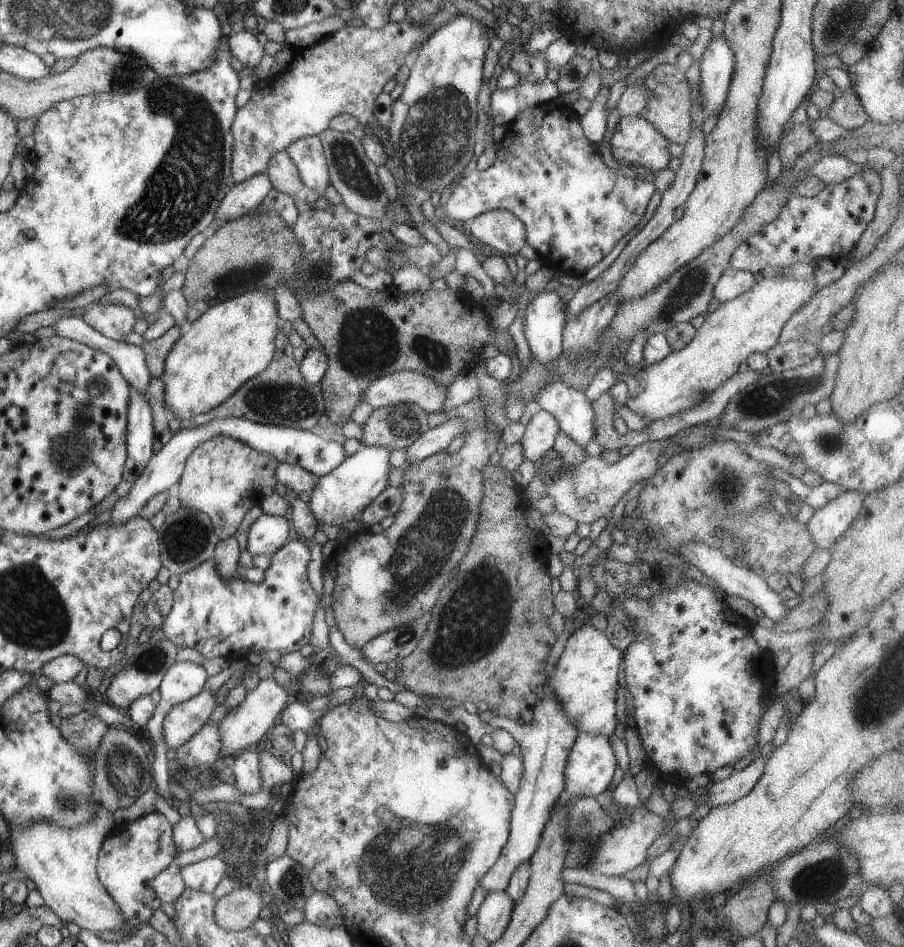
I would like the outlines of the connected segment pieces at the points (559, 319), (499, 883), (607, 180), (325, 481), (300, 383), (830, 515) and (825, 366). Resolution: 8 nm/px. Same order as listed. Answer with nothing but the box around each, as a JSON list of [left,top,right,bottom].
[[523,290,565,366],[478,687,577,893],[438,101,655,277],[306,446,391,528],[180,328,324,429],[804,491,863,548],[716,352,839,434]]

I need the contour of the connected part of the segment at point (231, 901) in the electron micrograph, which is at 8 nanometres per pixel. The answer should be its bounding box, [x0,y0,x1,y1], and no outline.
[213,883,262,931]

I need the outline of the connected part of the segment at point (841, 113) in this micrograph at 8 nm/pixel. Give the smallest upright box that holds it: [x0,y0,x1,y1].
[826,87,869,130]

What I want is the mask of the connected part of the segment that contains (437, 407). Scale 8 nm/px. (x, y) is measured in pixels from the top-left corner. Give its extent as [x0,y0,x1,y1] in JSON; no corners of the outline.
[361,370,447,413]

